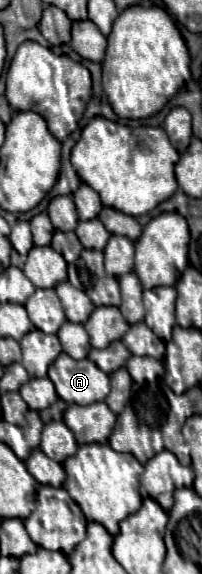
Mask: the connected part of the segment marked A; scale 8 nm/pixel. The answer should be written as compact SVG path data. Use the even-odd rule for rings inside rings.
M61 353L49 367L49 379L65 403L91 405L109 395L109 375L89 359L77 361L67 353Z

